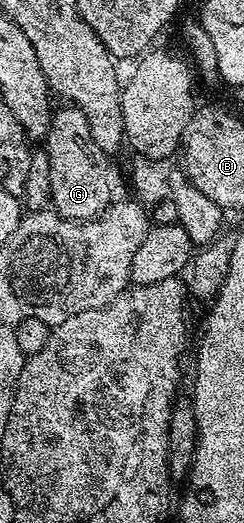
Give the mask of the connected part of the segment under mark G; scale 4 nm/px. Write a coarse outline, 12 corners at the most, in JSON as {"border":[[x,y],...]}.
{"border":[[55,107],[44,150],[53,211],[96,219],[112,201],[88,120]]}

